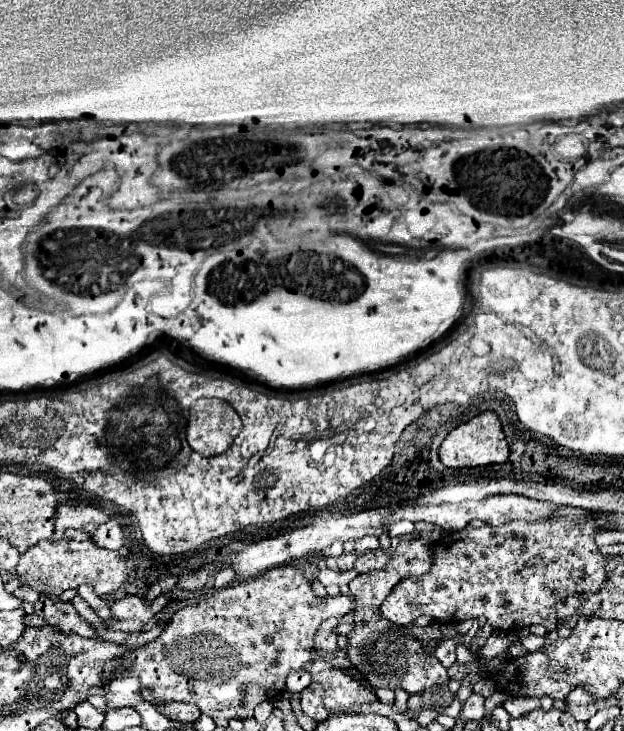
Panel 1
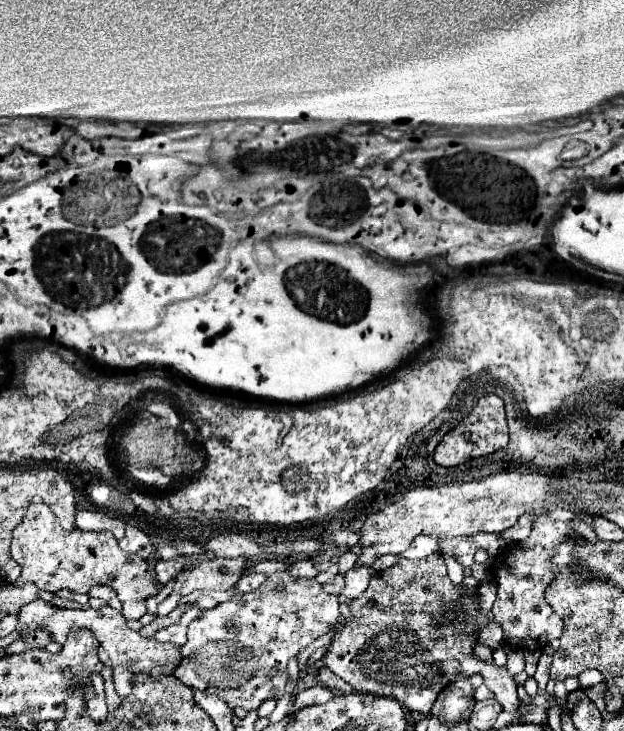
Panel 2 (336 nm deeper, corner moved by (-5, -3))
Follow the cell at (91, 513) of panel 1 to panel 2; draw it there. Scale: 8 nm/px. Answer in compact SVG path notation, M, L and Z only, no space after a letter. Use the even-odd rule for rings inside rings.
M80 511L76 515L76 527L84 529L84 531L112 531L116 539L122 539L126 523L116 519L116 517L110 517L108 513Z

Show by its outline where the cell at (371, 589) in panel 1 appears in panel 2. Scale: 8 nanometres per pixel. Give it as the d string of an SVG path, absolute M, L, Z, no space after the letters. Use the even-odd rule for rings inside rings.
M440 553L416 561L400 559L394 567L376 573L368 589L356 599L346 599L346 605L350 609L350 621L328 647L324 665L356 691L392 697L406 709L428 715L438 693L450 685L454 677L486 673L484 683L502 709L518 707L517 685L506 667L482 663L474 655L478 641L476 625L488 625L494 621L494 615L480 613L478 591L468 593L464 585L450 581ZM456 607L464 611L466 622L458 620ZM362 649L364 657L368 653L368 659L380 665L362 665Z

